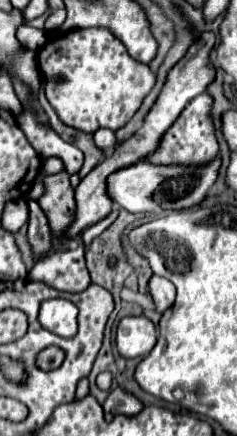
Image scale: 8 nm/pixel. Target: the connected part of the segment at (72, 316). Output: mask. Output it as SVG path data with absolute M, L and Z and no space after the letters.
M46 300L40 310L40 324L62 338L72 338L76 334L76 316L78 308L72 302Z

